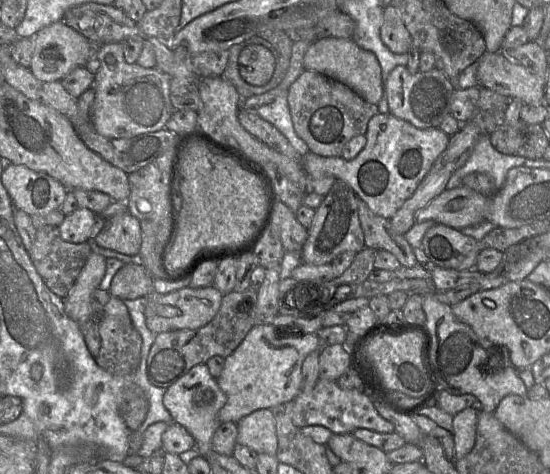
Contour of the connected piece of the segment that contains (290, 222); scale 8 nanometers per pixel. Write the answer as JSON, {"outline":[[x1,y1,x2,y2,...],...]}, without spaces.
{"outline":[[277,195,272,221,280,228,280,238,285,251,302,252,308,238,308,230,298,222,295,214]]}

